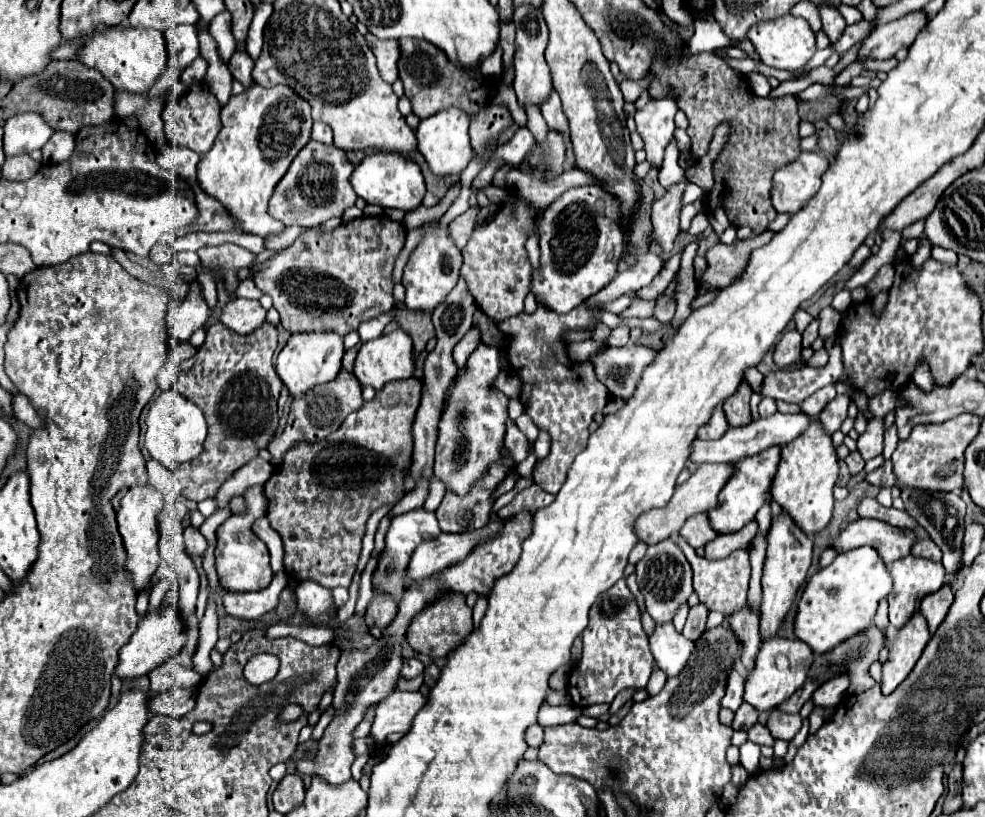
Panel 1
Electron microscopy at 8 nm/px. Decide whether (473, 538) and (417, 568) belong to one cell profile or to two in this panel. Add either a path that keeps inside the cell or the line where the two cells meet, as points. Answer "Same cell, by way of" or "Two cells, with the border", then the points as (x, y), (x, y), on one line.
Same cell, by way of (445, 557)

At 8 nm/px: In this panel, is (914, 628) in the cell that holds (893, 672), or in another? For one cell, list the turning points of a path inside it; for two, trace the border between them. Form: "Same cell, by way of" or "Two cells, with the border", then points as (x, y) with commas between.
Same cell, by way of (903, 648)

